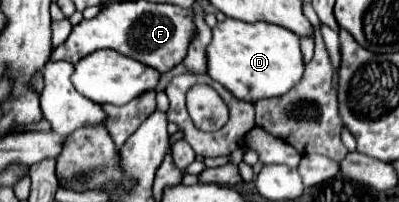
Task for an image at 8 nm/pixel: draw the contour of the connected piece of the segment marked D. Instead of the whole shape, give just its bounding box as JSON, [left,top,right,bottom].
[205,17,303,103]

